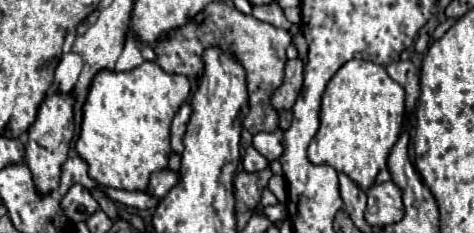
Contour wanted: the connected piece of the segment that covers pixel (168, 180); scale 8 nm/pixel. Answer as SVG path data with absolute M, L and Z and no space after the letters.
M170 169L152 173L152 177L148 179L146 193L152 193L152 197L156 197L156 199L164 199L166 193L176 185L176 181L178 181L178 173L170 171Z

